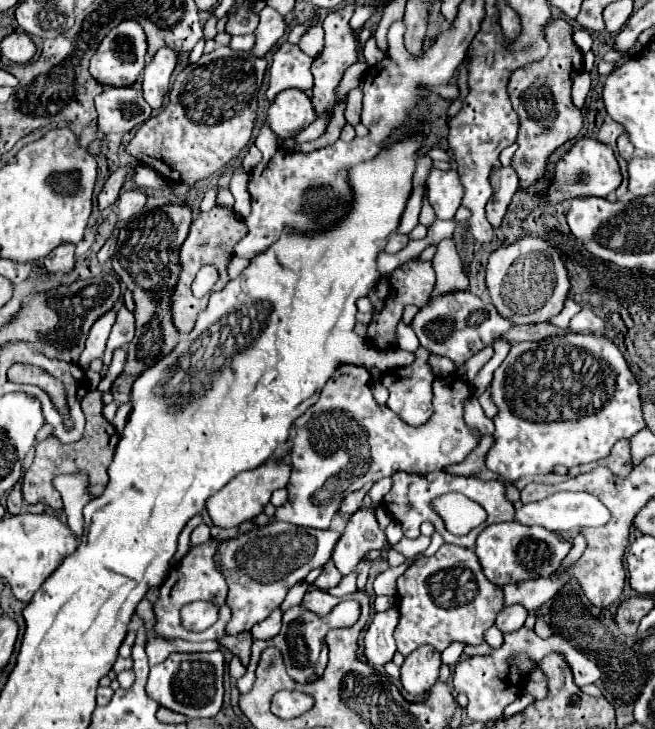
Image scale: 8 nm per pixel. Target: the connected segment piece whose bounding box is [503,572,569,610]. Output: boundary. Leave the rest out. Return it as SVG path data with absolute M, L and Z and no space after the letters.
M555 572L551 578L535 578L521 584L509 584L503 588L505 606L521 604L527 610L537 610L549 598L553 598L567 580L569 580L569 572Z

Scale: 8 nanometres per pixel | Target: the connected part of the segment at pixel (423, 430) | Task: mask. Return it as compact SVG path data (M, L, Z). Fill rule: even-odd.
M353 364L339 366L329 382L323 386L319 400L309 406L305 414L297 418L295 426L295 438L291 446L291 480L287 484L289 500L275 510L275 520L285 520L297 526L309 526L309 528L329 528L331 518L337 514L341 500L363 488L367 482L377 482L381 478L391 476L393 472L415 472L415 474L427 474L441 470L449 464L463 462L473 446L477 446L479 436L471 432L463 422L463 404L471 396L471 388L465 380L459 376L445 376L435 378L433 382L433 416L423 426L409 426L405 424L389 406L381 406L375 402L371 392L371 376L369 370ZM363 430L367 432L367 446L369 454L363 454Z

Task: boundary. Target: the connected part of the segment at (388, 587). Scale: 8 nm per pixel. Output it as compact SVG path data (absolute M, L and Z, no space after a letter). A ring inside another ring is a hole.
M413 558L413 560L407 560L407 562L404 562L397 567L390 567L379 574L373 583L375 594L377 596L395 596L397 594L397 579L405 572L405 570L407 570L407 568L409 568L409 566L411 566L411 564L413 564L413 562L415 562L415 558Z

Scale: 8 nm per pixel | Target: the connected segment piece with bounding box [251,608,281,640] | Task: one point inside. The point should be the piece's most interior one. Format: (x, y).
(270, 627)

